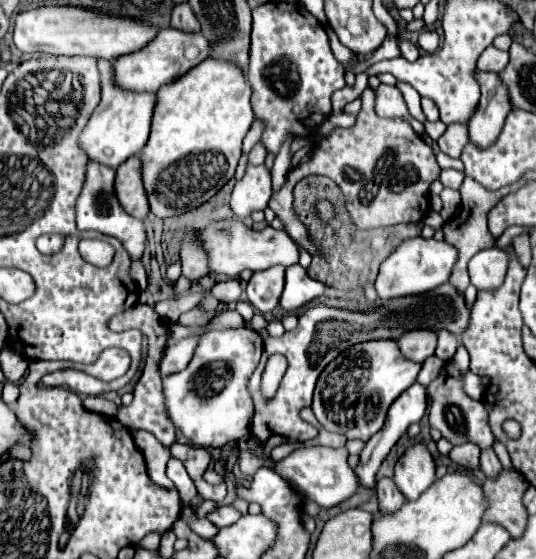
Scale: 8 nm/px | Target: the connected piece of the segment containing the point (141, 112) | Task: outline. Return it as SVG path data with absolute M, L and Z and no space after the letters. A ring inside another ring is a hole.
M100 59L98 69L100 69L100 81L102 81L102 99L80 135L80 145L90 159L96 159L104 165L112 165L116 169L128 157L138 155L144 149L150 135L154 107L156 107L156 93L146 93L146 91L134 93L128 89L120 89L114 81L112 61Z

